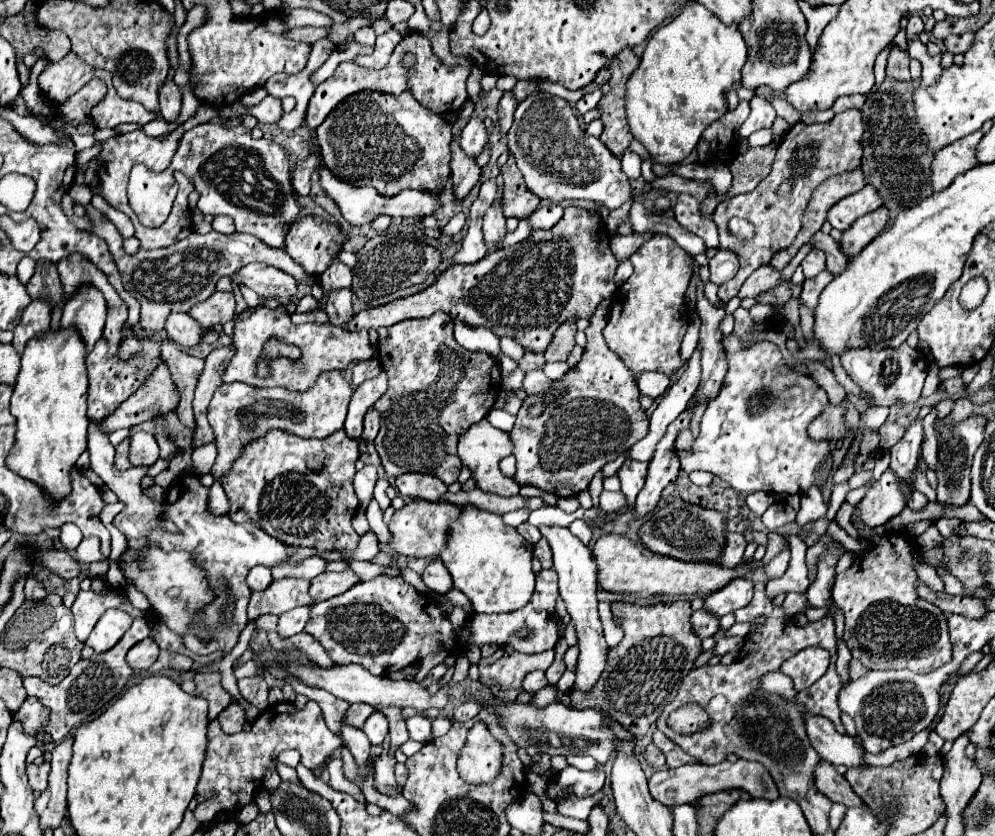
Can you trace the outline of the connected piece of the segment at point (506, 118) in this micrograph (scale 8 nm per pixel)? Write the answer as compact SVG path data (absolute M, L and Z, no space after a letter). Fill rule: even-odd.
M512 92L504 94L500 104L498 104L498 128L500 128L500 134L506 136L506 132L510 130L512 126L512 118L514 118L514 110L516 110L516 100L512 100Z

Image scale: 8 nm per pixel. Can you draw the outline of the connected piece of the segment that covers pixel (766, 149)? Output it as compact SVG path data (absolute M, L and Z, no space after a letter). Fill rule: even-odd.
M771 143L763 147L750 148L745 154L737 155L730 166L733 180L726 196L732 198L732 196L752 191L770 173L776 155L776 148L777 145Z

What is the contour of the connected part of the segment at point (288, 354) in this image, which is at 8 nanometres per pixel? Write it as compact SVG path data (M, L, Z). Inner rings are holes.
M270 339L264 346L262 356L258 361L266 361L269 359L284 356L284 358L290 358L290 360L300 360L302 356L298 347L279 341L278 339Z

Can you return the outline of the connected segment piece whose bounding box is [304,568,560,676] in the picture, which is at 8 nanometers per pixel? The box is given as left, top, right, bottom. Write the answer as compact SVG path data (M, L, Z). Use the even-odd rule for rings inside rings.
M548 568L536 576L536 590L524 608L504 614L472 614L462 628L452 630L452 624L448 616L442 616L440 606L418 594L410 584L404 582L404 578L388 580L386 576L378 576L352 586L348 592L332 600L314 604L304 632L312 634L336 664L360 664L376 676L386 676L390 672L412 666L414 662L420 662L436 646L444 646L448 652L454 652L462 644L466 650L468 642L476 642L478 646L490 642L512 642L514 650L524 654L552 650L560 638L560 618L554 608L556 598L558 576L554 568ZM522 626L534 632L526 640L516 636L516 630Z

